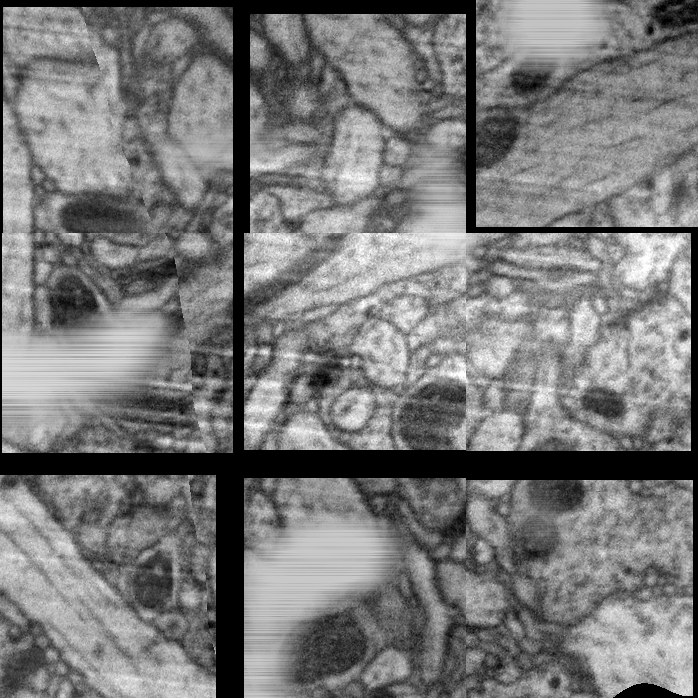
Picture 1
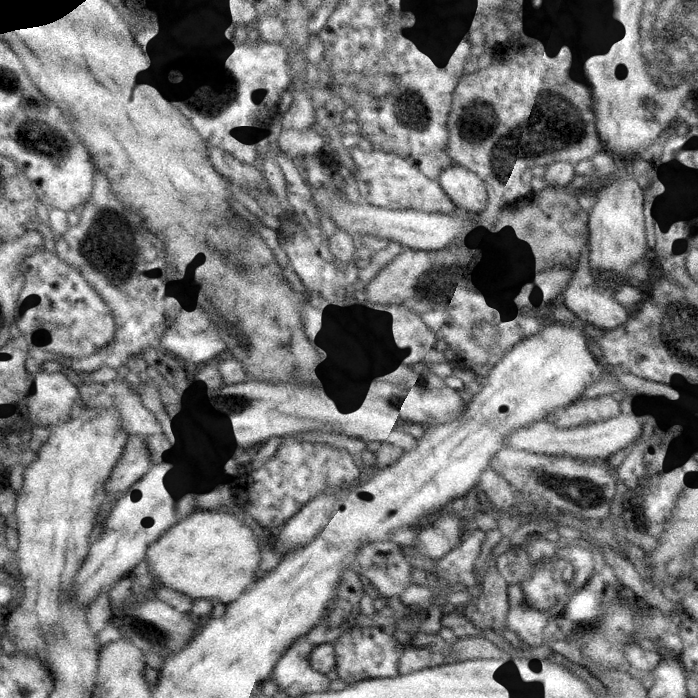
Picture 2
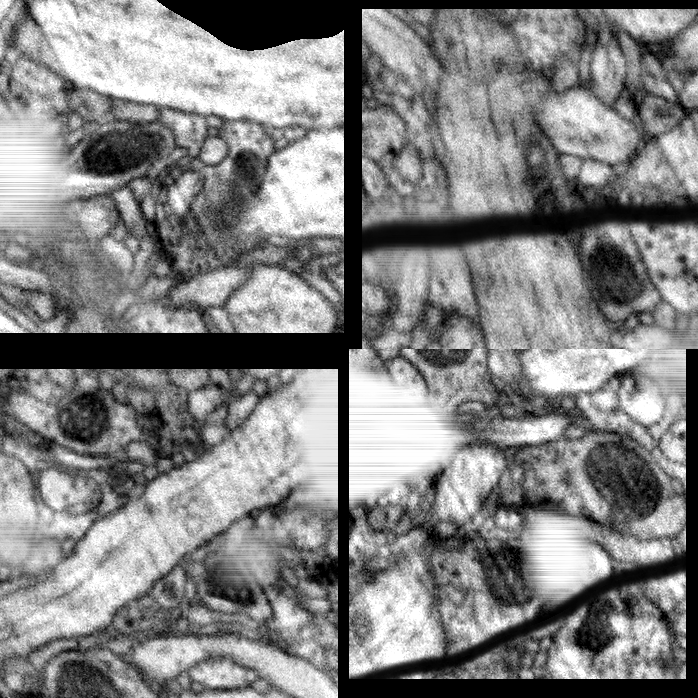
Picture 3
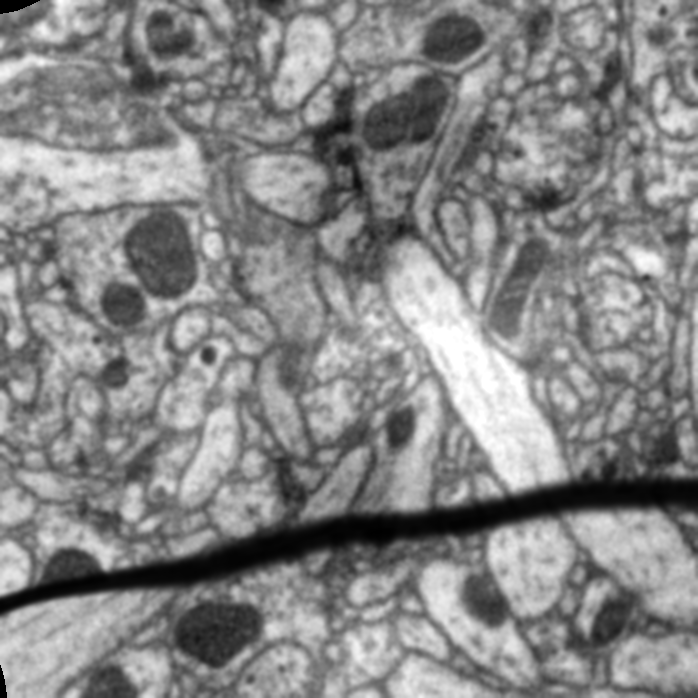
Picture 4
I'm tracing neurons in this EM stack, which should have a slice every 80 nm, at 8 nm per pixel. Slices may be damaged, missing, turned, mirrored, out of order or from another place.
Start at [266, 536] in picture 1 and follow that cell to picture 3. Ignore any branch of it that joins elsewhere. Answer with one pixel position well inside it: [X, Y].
[215, 673]

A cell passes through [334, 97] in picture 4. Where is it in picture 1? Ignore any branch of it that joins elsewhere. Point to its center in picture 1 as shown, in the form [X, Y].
[392, 664]

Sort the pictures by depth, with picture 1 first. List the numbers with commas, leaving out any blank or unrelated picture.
1, 3, 2, 4

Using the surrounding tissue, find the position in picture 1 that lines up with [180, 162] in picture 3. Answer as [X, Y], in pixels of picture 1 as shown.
[85, 264]

